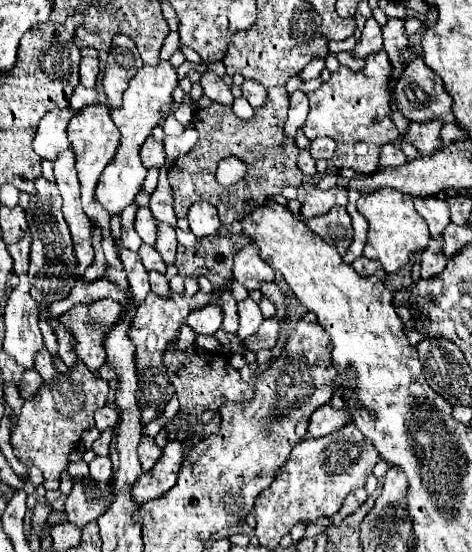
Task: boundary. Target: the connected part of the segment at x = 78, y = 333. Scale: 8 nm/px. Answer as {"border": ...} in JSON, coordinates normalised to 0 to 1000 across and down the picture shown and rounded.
{"border":[[[212,542],[199,549],[169,549],[157,556],[157,578],[144,571],[123,574],[144,600],[153,600],[161,621],[153,636],[165,643],[165,654],[178,658],[195,676],[212,668],[225,654],[225,639],[216,629],[225,600],[254,582],[258,553],[237,542]]]}

